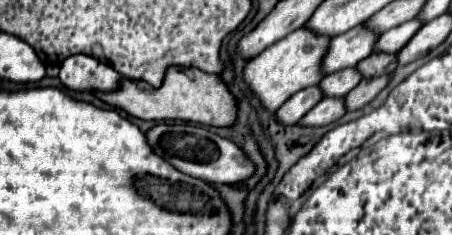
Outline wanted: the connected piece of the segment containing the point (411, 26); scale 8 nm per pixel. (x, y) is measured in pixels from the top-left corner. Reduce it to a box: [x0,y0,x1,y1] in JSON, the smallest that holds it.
[376,19,424,53]

